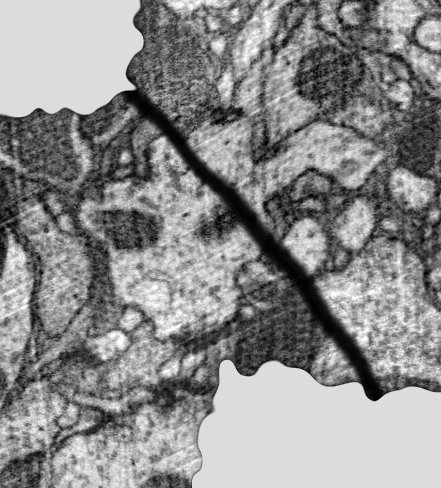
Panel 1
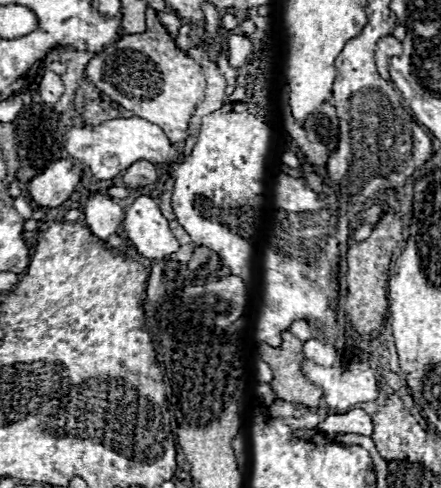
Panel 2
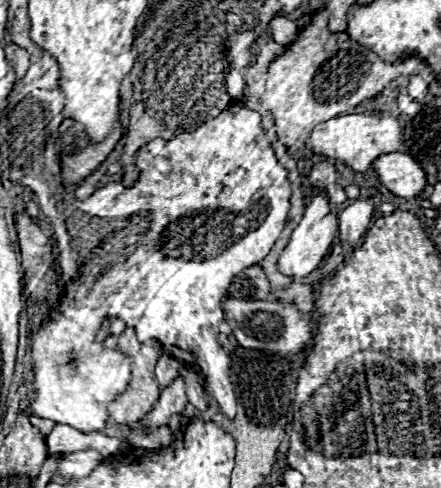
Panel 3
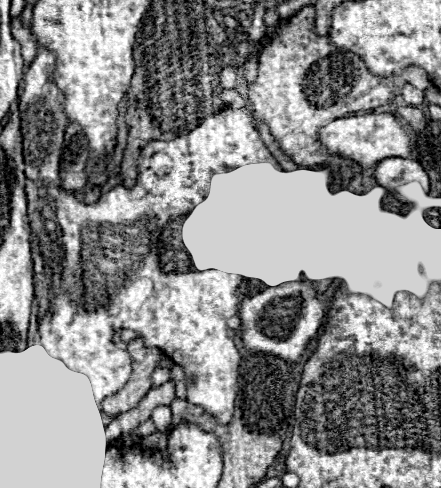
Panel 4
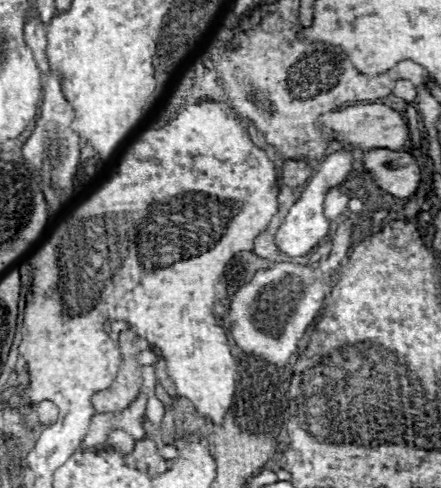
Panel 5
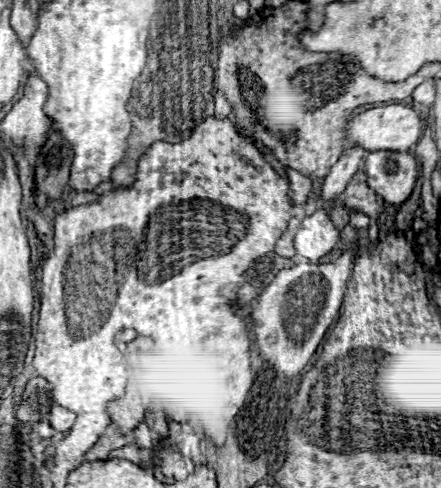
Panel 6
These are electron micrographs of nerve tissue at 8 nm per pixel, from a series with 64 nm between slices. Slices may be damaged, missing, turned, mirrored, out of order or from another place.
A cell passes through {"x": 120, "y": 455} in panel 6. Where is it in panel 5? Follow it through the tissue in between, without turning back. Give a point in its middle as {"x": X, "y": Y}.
{"x": 122, "y": 444}

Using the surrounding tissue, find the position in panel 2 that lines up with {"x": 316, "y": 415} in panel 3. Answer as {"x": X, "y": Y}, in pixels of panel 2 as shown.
{"x": 147, "y": 416}

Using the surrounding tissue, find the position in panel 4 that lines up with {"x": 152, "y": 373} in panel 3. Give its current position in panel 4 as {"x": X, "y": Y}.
{"x": 147, "y": 373}

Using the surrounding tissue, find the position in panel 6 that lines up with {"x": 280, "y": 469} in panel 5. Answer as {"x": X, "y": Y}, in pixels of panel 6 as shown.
{"x": 274, "y": 484}

